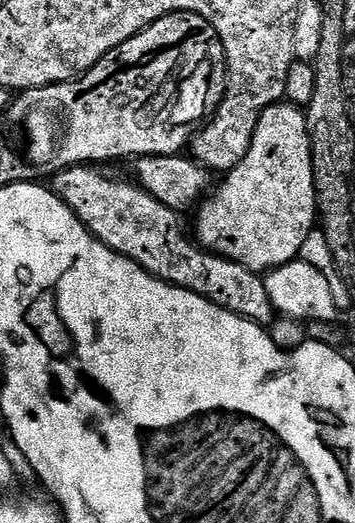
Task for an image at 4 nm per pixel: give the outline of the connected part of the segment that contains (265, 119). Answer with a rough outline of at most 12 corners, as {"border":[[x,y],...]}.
{"border":[[269,105],[197,206],[203,249],[259,275],[320,217],[305,112]]}

